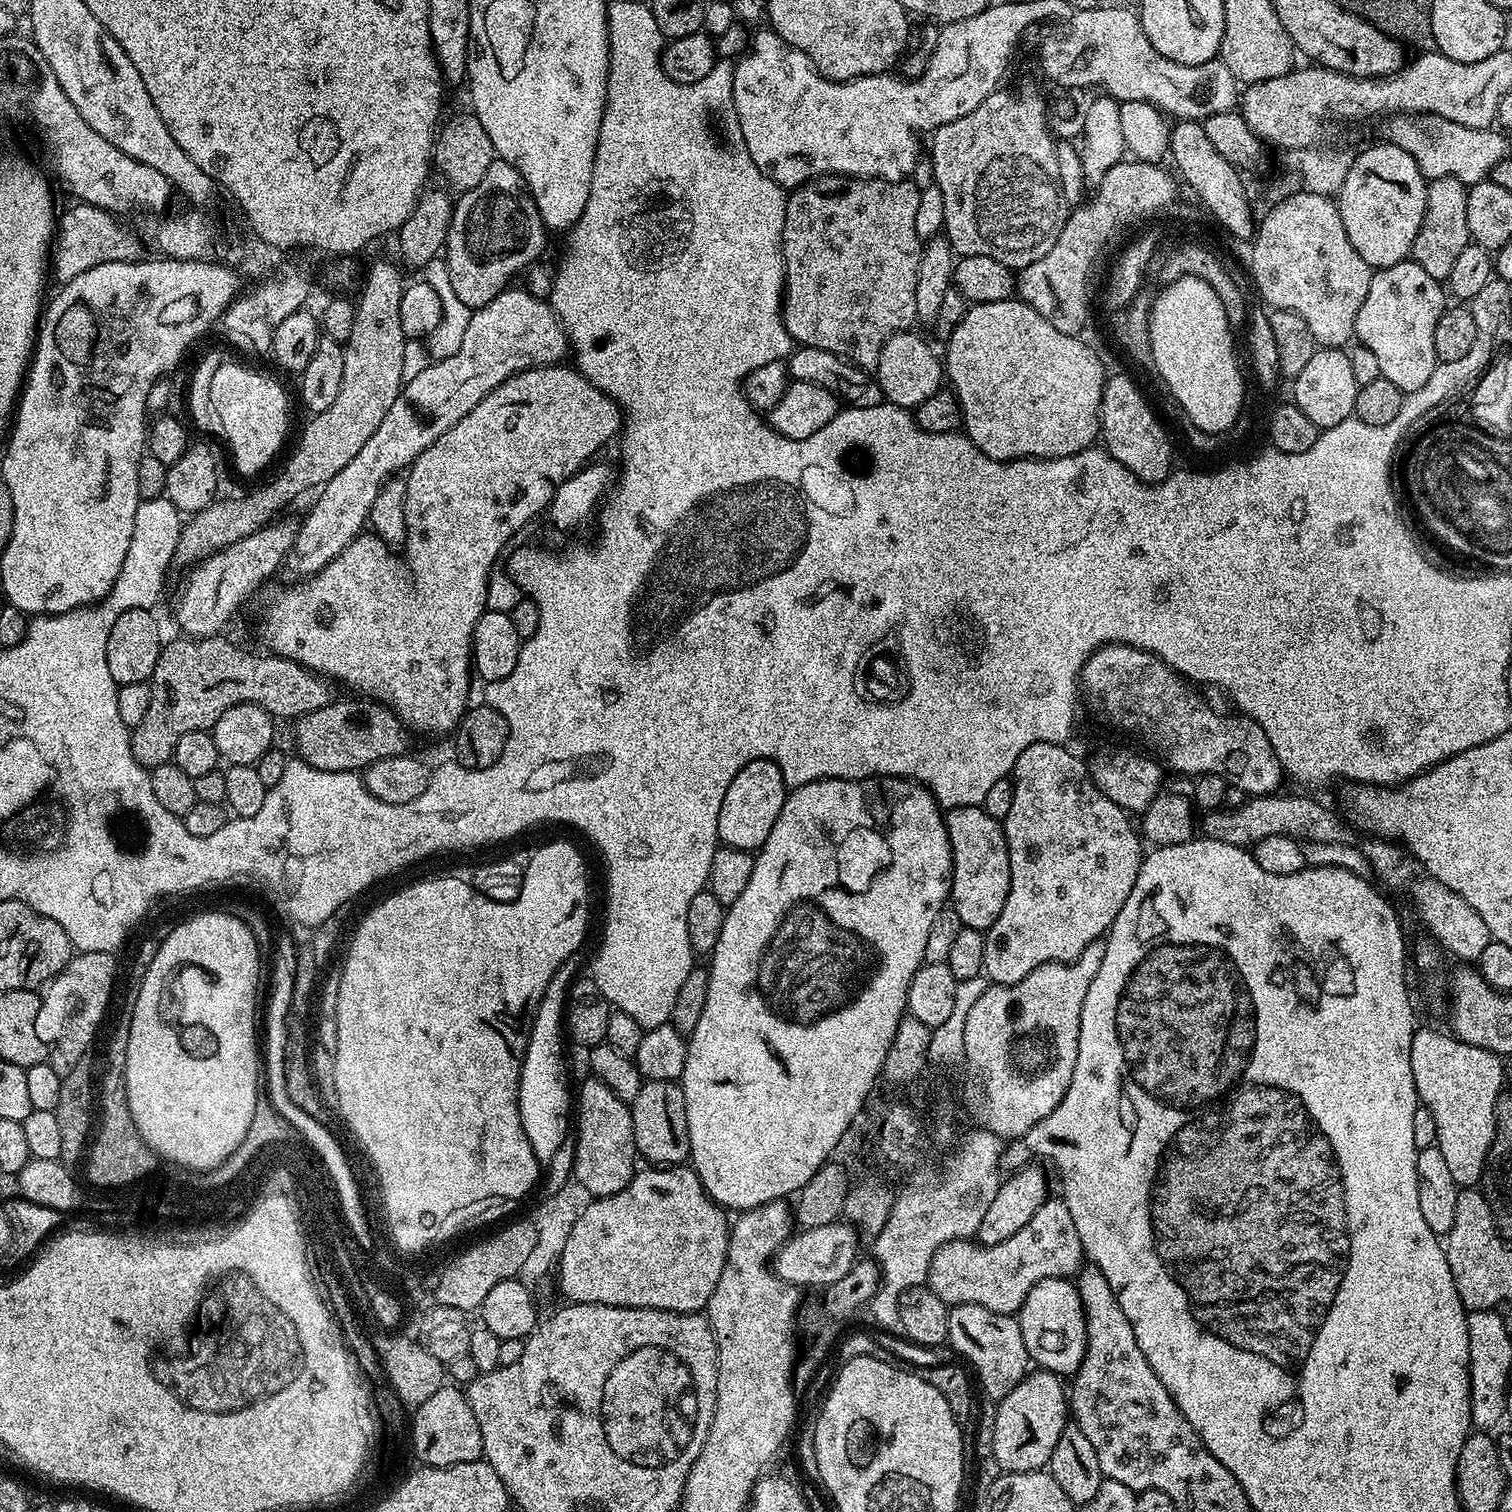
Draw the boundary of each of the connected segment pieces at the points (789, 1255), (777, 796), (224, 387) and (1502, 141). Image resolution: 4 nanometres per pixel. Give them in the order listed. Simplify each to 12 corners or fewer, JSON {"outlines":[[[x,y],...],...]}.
{"outlines":[[[847,1222],[805,1228],[770,1267],[804,1290],[823,1290],[857,1261]],[[751,760],[726,786],[717,841],[755,853],[786,795],[775,760]],[[220,362],[211,411],[244,476],[288,436],[288,396],[274,377]],[[1392,114],[1387,143],[1429,182],[1469,186],[1509,155],[1507,135],[1431,114]]]}

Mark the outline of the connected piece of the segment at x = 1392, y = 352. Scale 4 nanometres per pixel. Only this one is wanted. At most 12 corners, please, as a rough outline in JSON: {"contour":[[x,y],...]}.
{"contour":[[1411,258],[1372,273],[1355,339],[1405,394],[1436,369],[1445,285]]}

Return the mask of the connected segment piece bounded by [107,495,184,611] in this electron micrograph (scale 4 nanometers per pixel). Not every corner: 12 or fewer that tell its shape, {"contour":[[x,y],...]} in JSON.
{"contour":[[140,502],[107,596],[151,611],[175,561],[182,514]]}

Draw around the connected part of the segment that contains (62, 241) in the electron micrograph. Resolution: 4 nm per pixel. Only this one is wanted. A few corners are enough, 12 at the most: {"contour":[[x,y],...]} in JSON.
{"contour":[[96,204],[59,213],[50,272],[63,282],[141,259],[140,240]]}

